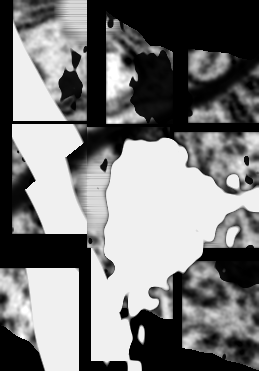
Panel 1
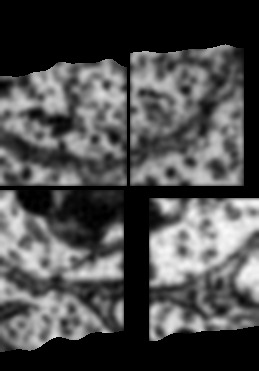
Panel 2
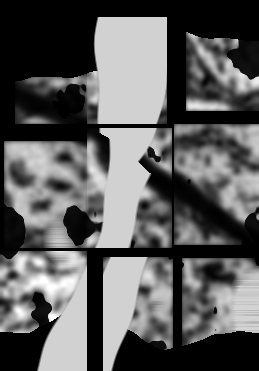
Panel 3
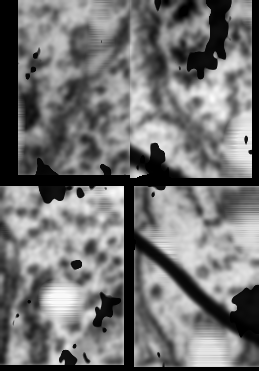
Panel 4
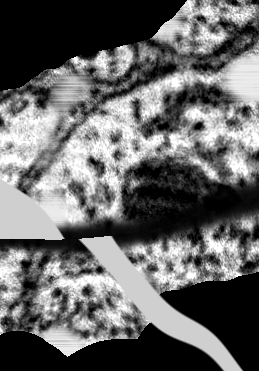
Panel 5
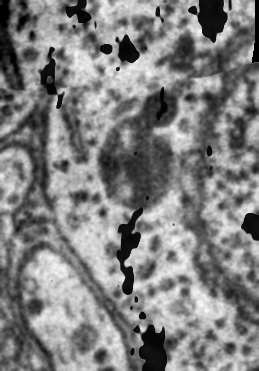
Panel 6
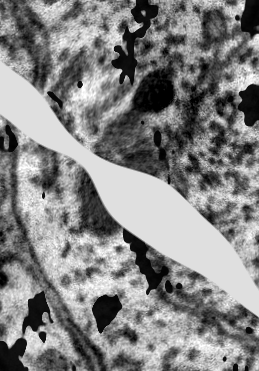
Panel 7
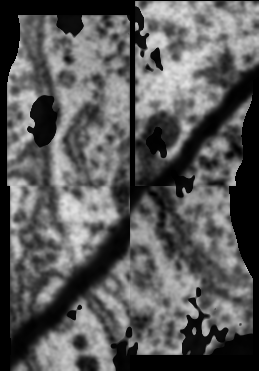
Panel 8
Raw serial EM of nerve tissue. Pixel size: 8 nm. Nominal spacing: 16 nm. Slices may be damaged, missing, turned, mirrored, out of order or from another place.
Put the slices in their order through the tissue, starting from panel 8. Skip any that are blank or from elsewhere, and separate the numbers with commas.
8, 6, 3, 2, 5, 1, 7, 4

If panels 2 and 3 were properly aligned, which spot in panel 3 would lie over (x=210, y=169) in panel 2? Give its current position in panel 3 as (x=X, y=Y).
(x=26, y=174)

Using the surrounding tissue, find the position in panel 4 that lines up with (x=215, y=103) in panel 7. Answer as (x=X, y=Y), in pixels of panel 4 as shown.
(x=86, y=117)

